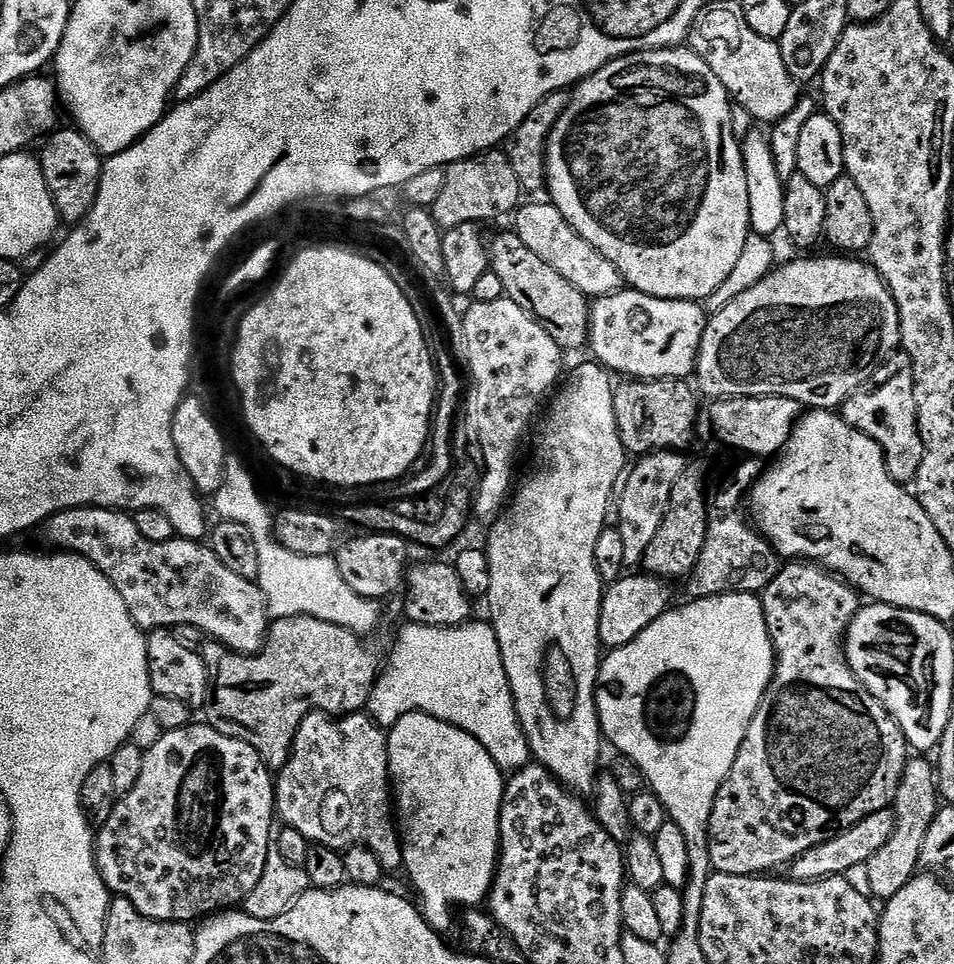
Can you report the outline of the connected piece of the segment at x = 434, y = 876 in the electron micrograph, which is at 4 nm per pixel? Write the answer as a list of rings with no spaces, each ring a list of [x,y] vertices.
[[[411,712],[406,714],[397,724],[393,726],[388,732],[388,774],[390,777],[390,788],[394,793],[394,812],[398,817],[398,831],[400,833],[400,842],[404,845],[404,866],[403,871],[408,872],[408,880],[412,883],[412,888],[414,891],[420,895],[420,900],[418,899],[418,907],[421,912],[423,912],[426,922],[430,925],[435,932],[441,934],[448,934],[448,931],[453,931],[454,928],[454,912],[452,916],[452,907],[456,907],[456,910],[463,910],[465,908],[474,908],[483,905],[487,901],[488,894],[492,890],[492,879],[496,877],[496,861],[500,854],[500,811],[502,810],[502,798],[504,797],[504,785],[506,783],[505,773],[500,771],[500,767],[494,762],[494,758],[490,758],[490,754],[486,754],[486,750],[474,737],[471,736],[469,732],[464,732],[460,728],[455,728],[452,724],[447,724],[442,722],[438,718],[433,716],[428,716],[425,712]]]

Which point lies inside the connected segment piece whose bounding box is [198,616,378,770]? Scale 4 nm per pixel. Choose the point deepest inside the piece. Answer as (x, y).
(307, 665)

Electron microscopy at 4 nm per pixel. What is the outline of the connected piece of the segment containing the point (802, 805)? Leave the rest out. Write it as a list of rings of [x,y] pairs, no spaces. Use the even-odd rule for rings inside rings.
[[[788,562],[781,567],[780,572],[774,578],[774,582],[770,582],[770,586],[766,586],[762,593],[764,601],[764,617],[766,618],[766,626],[768,633],[772,639],[772,649],[776,652],[776,672],[772,676],[772,681],[768,687],[768,692],[762,698],[762,702],[758,706],[758,710],[754,714],[754,718],[750,722],[750,726],[746,730],[746,738],[742,742],[742,746],[738,750],[738,758],[734,758],[734,766],[730,766],[730,774],[722,782],[722,786],[718,790],[718,798],[714,802],[714,810],[710,814],[710,826],[708,833],[710,834],[710,867],[713,872],[721,872],[722,874],[734,874],[735,876],[758,876],[761,874],[771,873],[771,868],[780,868],[791,865],[792,861],[797,860],[802,854],[806,854],[806,850],[810,850],[814,846],[818,846],[822,842],[826,842],[831,836],[837,836],[839,832],[844,829],[854,826],[858,822],[862,822],[862,818],[866,818],[870,814],[874,814],[878,810],[889,807],[890,802],[895,801],[896,791],[900,785],[900,779],[904,776],[904,767],[908,764],[910,759],[910,749],[908,742],[905,740],[902,730],[896,725],[896,720],[891,716],[880,701],[875,700],[866,689],[862,686],[862,682],[852,672],[852,668],[848,665],[848,657],[844,654],[844,642],[848,635],[848,627],[852,619],[856,617],[856,613],[862,607],[862,597],[855,588],[849,586],[845,580],[840,579],[839,576],[833,576],[827,568],[821,568],[819,564],[811,562]]]

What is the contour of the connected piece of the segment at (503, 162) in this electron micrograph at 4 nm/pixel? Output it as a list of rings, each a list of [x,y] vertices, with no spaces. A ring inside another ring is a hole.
[[[507,151],[485,152],[479,158],[469,158],[459,164],[447,165],[442,186],[442,198],[431,206],[431,214],[441,230],[458,226],[460,223],[483,223],[496,220],[499,216],[515,213],[522,204],[522,193],[518,178],[510,167]]]

